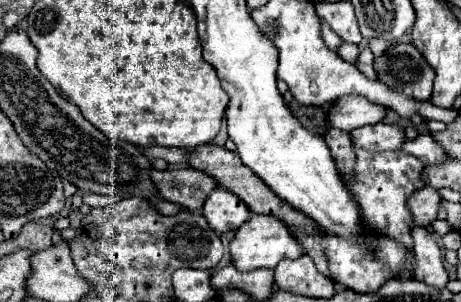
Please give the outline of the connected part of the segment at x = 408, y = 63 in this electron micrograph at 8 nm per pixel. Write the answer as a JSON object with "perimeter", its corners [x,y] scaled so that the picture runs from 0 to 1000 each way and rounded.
{"perimeter":[[[850,146],[811,199],[824,272],[855,305],[876,305],[898,331],[928,331],[937,311],[937,225],[920,212],[898,146]]]}

